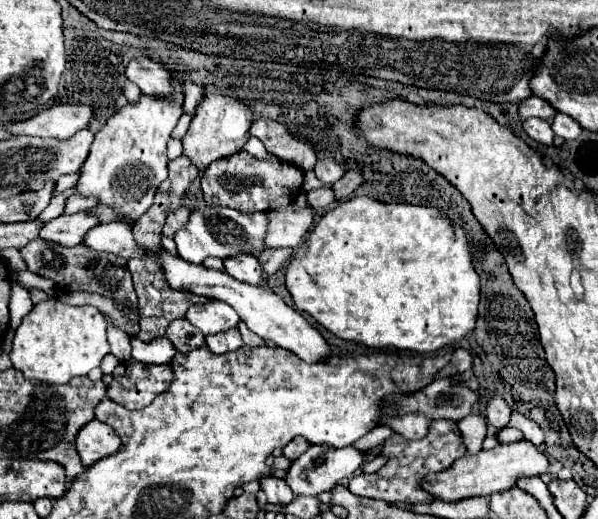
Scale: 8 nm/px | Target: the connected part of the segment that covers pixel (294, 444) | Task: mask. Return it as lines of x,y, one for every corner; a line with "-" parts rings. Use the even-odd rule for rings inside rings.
291,441
285,449
283,449
283,455
289,459
289,461
295,461
301,453
305,453
307,449
311,447
311,443
307,441

